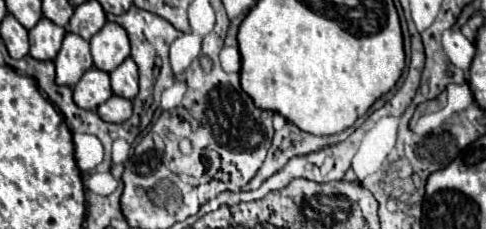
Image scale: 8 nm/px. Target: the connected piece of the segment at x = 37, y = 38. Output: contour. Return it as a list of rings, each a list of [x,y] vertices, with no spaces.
[[[40,18],[40,22],[30,30],[30,56],[36,60],[54,60],[64,36],[66,30],[62,26],[48,18]]]

